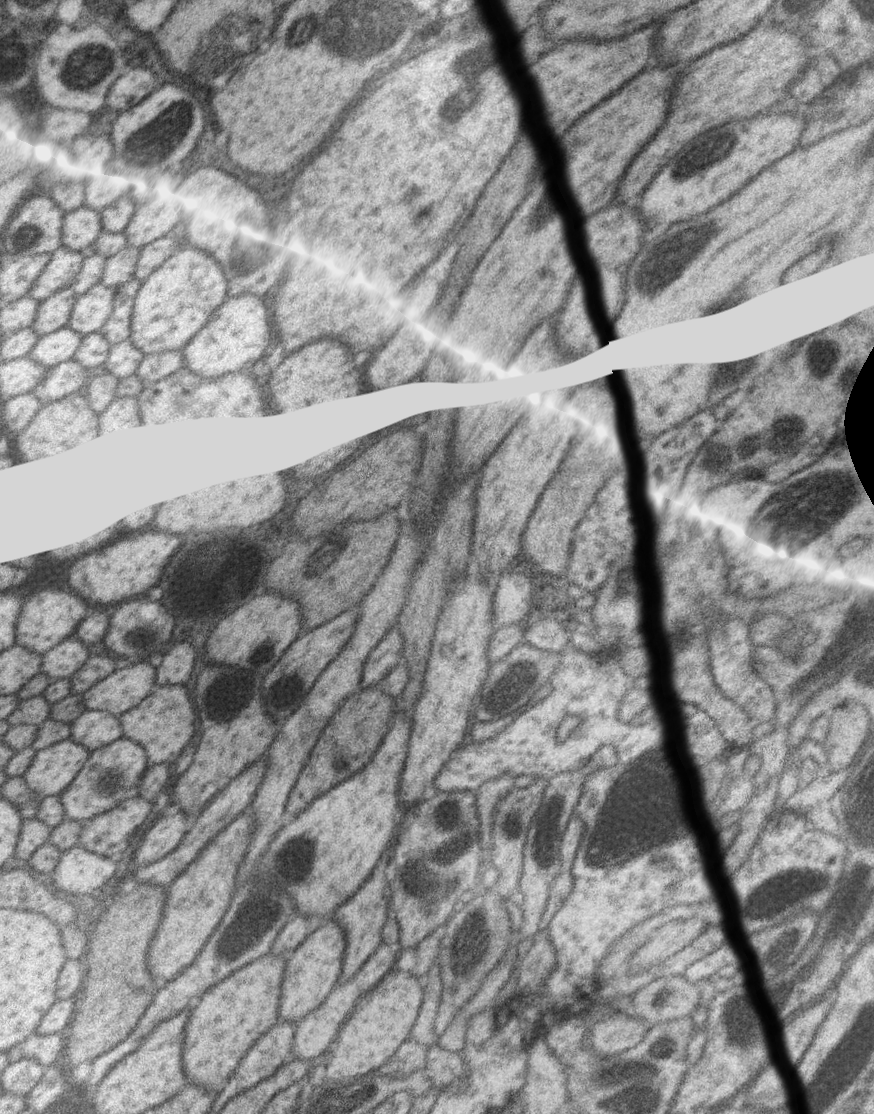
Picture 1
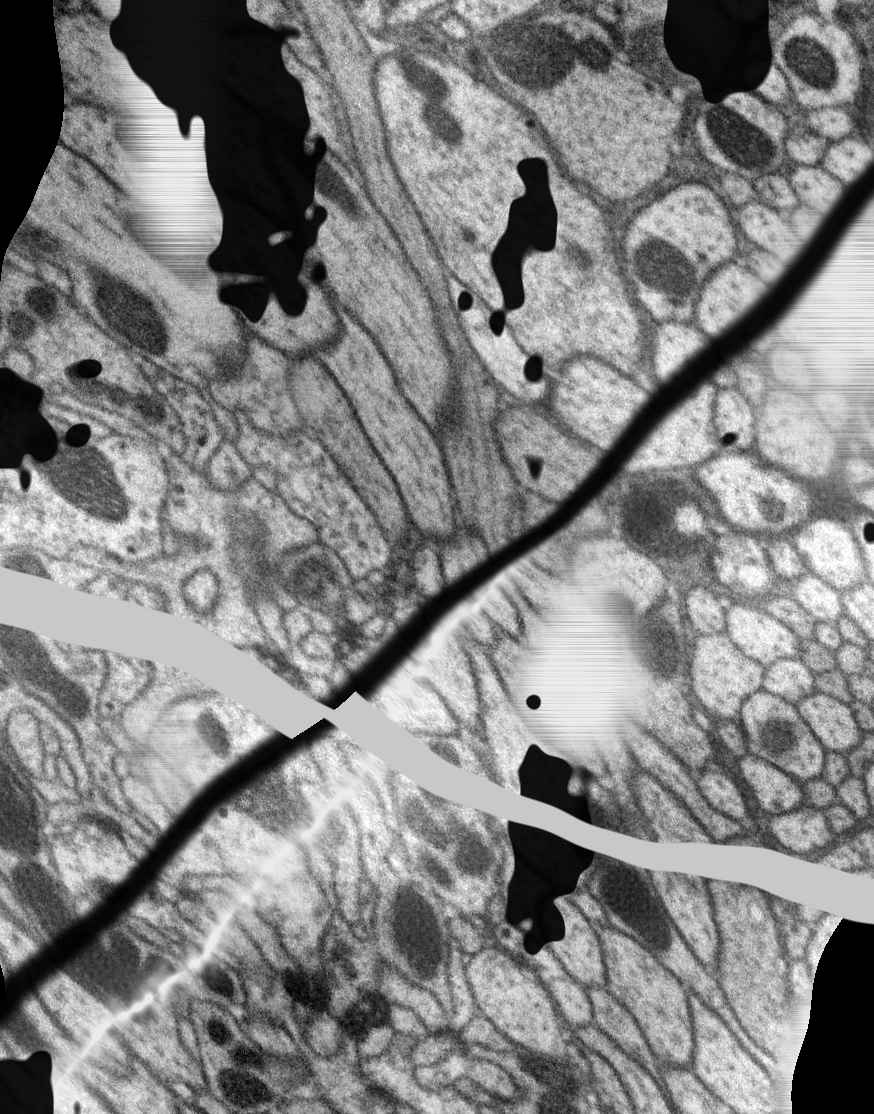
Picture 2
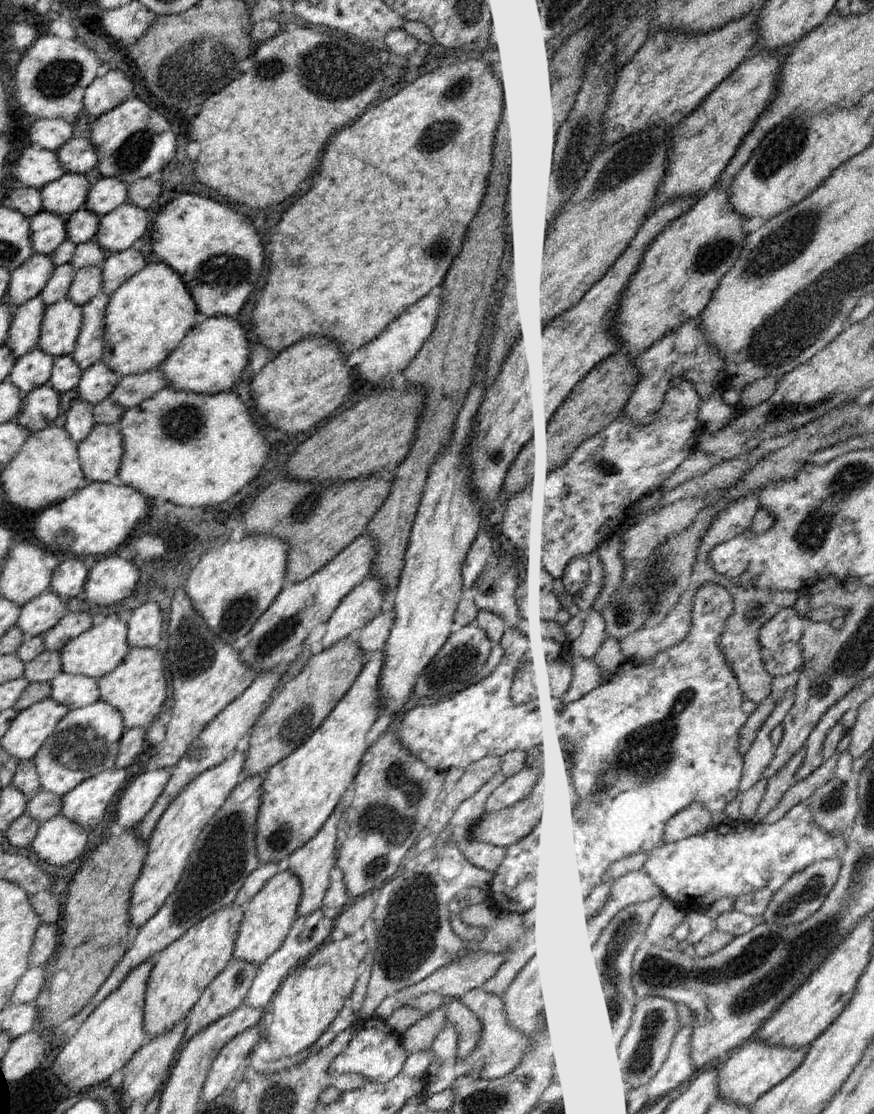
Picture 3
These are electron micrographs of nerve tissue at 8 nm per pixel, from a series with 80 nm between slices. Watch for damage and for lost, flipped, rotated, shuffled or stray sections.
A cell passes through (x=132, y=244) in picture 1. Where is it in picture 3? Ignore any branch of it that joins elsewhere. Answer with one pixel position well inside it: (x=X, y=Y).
(x=120, y=231)

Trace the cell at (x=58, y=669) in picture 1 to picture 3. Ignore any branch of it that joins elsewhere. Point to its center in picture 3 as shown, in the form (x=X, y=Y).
(x=37, y=617)

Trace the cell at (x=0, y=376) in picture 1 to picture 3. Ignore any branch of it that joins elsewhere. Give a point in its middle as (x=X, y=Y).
(x=2, y=404)

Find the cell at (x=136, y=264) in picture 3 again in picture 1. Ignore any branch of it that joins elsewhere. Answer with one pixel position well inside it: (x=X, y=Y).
(x=154, y=255)

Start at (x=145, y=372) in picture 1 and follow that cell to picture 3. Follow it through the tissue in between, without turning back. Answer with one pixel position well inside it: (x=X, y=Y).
(x=132, y=391)

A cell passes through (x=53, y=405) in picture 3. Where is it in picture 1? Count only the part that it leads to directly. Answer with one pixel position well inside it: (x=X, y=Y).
(x=64, y=380)

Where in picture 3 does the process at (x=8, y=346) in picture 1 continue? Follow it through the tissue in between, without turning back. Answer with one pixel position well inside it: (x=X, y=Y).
(x=0, y=367)

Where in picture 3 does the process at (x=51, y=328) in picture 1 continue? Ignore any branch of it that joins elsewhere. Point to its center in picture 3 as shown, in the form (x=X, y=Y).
(x=24, y=334)

